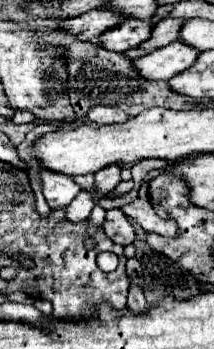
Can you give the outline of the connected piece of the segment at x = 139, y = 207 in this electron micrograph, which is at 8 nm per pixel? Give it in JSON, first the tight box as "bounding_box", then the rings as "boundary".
{"bounding_box":[122,198,178,238],"boundary":[[[138,198],[138,200],[134,200],[132,204],[124,206],[122,212],[124,212],[130,220],[134,220],[144,232],[154,232],[154,234],[168,236],[168,238],[176,238],[176,236],[178,236],[178,226],[176,226],[176,222],[174,222],[174,220],[162,220],[162,218],[154,212],[154,208],[152,208],[152,204],[150,204],[148,200]]]}

